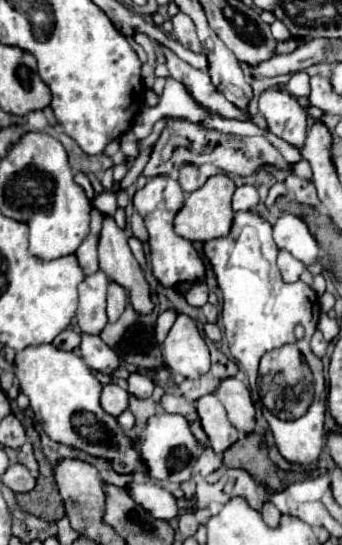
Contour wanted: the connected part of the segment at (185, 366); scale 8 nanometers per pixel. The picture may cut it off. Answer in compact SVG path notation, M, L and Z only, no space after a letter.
M179 314L163 344L165 364L185 378L199 378L209 372L209 348L187 314Z

